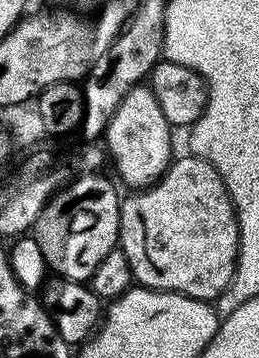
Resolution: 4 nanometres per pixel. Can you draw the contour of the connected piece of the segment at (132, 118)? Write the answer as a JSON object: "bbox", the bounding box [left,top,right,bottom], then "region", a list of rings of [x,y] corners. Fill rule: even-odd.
{"bbox":[103,83,175,191],"region":[[[142,83],[134,87],[127,99],[119,103],[119,111],[111,115],[111,123],[105,128],[103,138],[111,163],[113,161],[118,175],[121,176],[120,184],[130,185],[128,188],[136,191],[158,181],[175,157],[173,133],[167,119],[163,119],[163,111],[159,111],[159,102],[148,84]]]}

